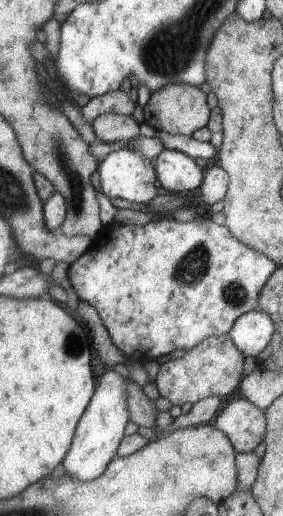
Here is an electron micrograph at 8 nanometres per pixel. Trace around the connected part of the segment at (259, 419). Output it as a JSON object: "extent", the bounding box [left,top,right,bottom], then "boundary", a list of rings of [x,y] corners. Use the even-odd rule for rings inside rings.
{"extent":[212,397,266,452],"boundary":[[[235,397],[219,411],[212,424],[223,431],[234,443],[238,452],[254,451],[266,437],[264,411],[248,398]]]}

